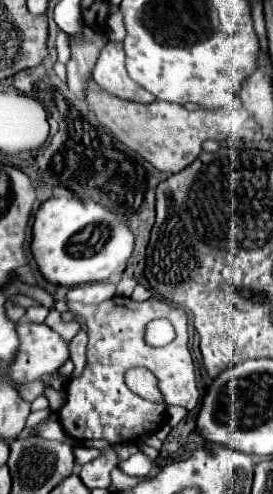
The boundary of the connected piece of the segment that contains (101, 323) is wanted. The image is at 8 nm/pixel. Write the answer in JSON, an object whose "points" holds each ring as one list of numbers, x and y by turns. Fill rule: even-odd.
{"points":[[112,297,100,305,82,305,82,303,68,303,70,311,80,313,86,319,88,325,88,367,84,369,84,373,78,379,68,381,66,385,66,405,60,409,58,419,60,425,64,427,66,435,74,437,76,441,86,441,86,439,108,439,110,443,136,443,140,437,144,435,152,435,158,431,158,427,164,421,164,409,166,405,180,405,188,411,192,411,198,405,198,389,196,389,196,373,194,373,194,361,192,355,188,351,188,325,186,325,186,311,172,305,172,303,164,303,158,299,148,299,148,301,134,301,130,297],[156,317,164,317,168,319,174,329,178,331,176,339,166,345,166,347,150,347,144,343,144,327,148,321,156,319],[132,367,146,367,150,369,156,377,158,377,158,387,164,395,164,403,152,403,148,399,138,397,136,393,132,393,126,383,124,383,124,375,128,369]]}

